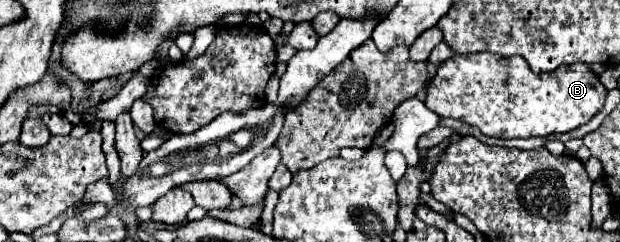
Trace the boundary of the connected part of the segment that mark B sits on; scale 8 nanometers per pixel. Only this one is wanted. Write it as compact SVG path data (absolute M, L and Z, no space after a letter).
M472 53L452 55L438 65L436 75L426 87L424 105L440 113L440 117L466 121L484 135L514 139L568 133L588 123L604 107L604 101L604 85L584 63L560 65L554 71L534 73L520 55L498 57L494 53Z

